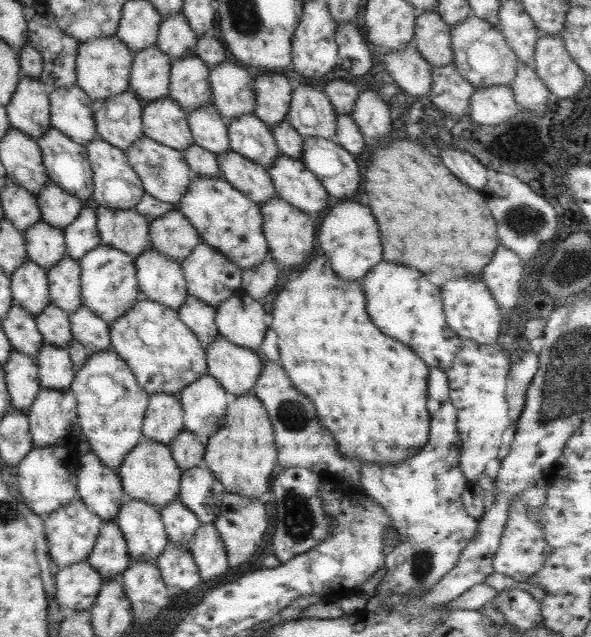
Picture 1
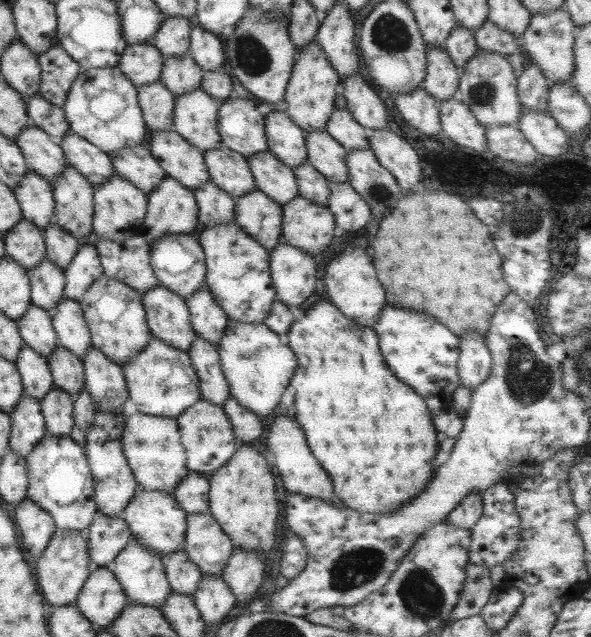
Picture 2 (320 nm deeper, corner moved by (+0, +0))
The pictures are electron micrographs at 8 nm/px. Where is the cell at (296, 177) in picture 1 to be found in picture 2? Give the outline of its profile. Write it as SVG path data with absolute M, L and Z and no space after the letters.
M299 197L281 206L281 237L285 243L314 257L323 254L333 238L335 223L327 207Z

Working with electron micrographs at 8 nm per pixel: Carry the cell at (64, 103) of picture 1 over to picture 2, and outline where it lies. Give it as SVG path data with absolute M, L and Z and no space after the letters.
M68 130L58 145L63 151L66 164L81 173L89 181L93 191L97 190L97 185L101 185L114 174L109 156L84 138L79 138L78 134Z

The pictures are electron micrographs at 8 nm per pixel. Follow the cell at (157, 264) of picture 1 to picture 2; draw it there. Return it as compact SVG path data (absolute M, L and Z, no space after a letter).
M159 284L141 294L140 299L152 336L181 352L188 352L196 333L190 327L184 299Z

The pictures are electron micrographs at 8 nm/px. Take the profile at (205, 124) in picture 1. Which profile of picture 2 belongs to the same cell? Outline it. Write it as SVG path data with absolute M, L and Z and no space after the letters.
M220 145L202 153L209 181L227 195L237 198L256 189L244 156Z

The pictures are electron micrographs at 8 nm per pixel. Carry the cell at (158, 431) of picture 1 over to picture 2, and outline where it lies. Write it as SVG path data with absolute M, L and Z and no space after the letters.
M141 412L126 416L120 443L137 488L145 492L156 490L172 493L177 483L188 473L178 424L173 418L149 416Z

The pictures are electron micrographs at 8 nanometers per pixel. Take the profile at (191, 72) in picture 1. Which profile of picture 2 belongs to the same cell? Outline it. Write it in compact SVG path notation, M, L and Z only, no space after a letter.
M204 90L175 96L172 112L174 131L201 153L222 145L217 132L217 111L221 102L211 98Z

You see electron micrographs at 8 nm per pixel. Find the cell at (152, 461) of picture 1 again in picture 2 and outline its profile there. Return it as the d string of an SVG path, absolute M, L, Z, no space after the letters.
M137 488L118 516L125 521L130 538L134 538L139 544L155 552L161 559L169 552L182 548L186 529L186 512L179 508L172 493L156 490L145 492Z

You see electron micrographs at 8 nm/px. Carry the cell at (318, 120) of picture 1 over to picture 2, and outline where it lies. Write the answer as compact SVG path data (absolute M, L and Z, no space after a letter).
M324 130L306 132L306 162L331 183L348 180L346 150Z

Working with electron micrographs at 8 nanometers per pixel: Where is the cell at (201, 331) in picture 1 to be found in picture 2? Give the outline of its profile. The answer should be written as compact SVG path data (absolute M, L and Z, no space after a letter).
M196 336L187 353L197 375L200 398L204 398L213 406L222 407L230 394L219 366L216 345Z

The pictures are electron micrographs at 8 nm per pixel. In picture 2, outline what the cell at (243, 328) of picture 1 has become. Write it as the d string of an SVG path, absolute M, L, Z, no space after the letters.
M227 319L227 324L221 338L216 344L219 355L218 361L221 372L227 381L229 394L246 410L250 410L255 416L263 418L275 410L280 401L283 389L289 384L291 376L295 372L297 363L296 356L286 344L281 344L278 336L269 331L263 323L255 325L235 323Z

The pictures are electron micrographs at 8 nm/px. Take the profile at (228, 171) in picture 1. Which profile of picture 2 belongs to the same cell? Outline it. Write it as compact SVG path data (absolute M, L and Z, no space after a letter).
M258 189L234 198L234 201L235 224L269 254L269 250L282 239L281 207Z

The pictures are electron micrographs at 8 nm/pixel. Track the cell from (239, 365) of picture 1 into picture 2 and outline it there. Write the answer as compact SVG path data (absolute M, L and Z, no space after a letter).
M229 396L222 406L225 416L229 419L234 438L238 444L248 442L252 444L260 441L261 422L250 410L246 410L237 401Z

